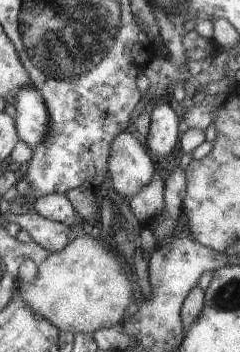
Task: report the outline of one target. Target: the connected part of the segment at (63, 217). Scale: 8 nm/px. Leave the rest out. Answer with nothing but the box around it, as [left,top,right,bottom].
[32,193,79,228]

